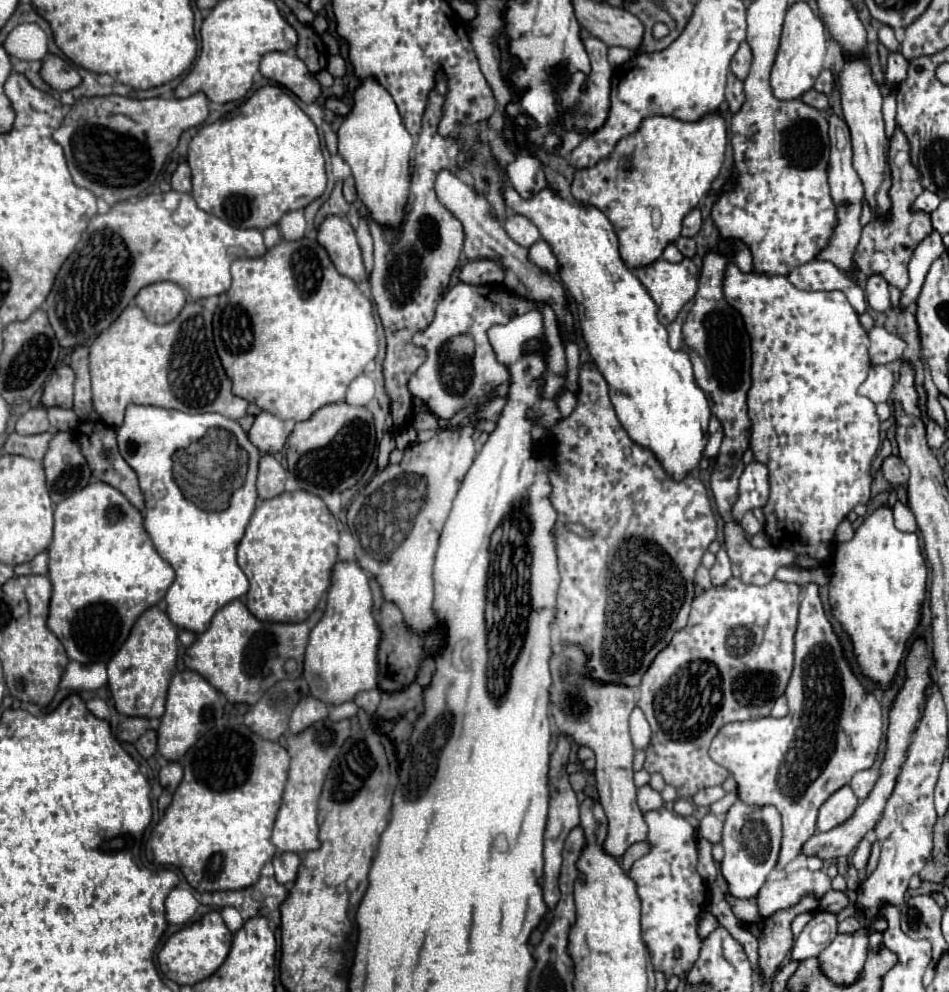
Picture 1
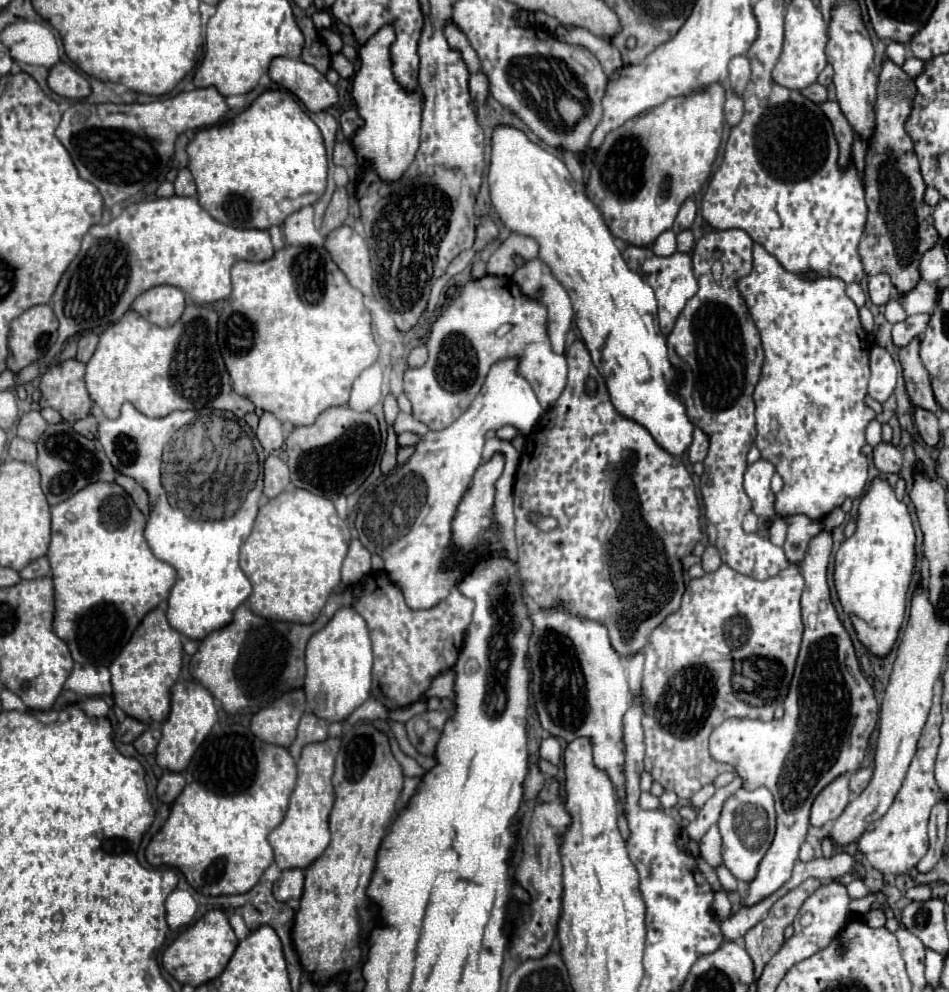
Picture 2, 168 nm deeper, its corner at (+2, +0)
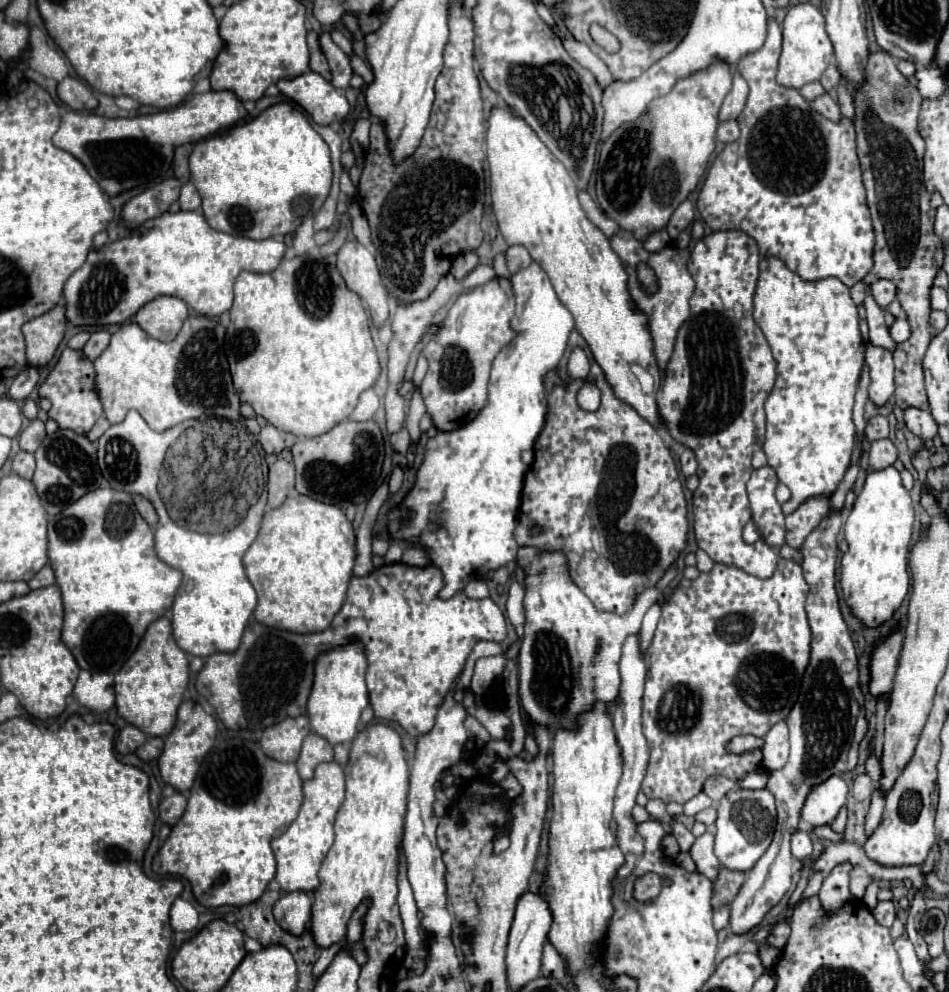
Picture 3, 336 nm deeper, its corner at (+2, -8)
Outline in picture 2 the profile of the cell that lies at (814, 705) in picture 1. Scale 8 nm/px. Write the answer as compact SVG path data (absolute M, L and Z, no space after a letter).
M820 532L810 542L802 560L802 576L806 580L802 592L804 636L794 678L784 700L784 716L772 722L728 718L710 736L710 756L718 762L732 764L742 778L742 788L756 790L764 786L776 800L776 836L742 904L760 902L760 898L776 892L790 878L810 828L814 798L844 772L856 772L860 768L866 756L868 738L878 722L879 706L874 690L860 672L852 640L830 600L826 582L830 552L832 536Z

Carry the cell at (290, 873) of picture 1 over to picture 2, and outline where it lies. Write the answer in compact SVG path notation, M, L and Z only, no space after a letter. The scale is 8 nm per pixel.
M288 868L282 872L282 876L274 882L274 898L284 902L290 898L300 898L304 886L304 870L302 868Z

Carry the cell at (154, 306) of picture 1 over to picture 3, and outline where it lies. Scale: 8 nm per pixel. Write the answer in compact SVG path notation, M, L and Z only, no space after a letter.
M160 296L148 302L134 316L140 328L156 340L172 340L180 332L184 320L188 316L188 306L174 296Z

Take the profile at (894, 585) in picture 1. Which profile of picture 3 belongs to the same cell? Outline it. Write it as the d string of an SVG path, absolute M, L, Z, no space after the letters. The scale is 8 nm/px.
M894 466L870 472L844 524L844 536L850 548L842 556L840 572L844 600L852 608L854 616L858 616L866 626L878 626L890 620L908 594L908 552L912 524L912 498L902 486L900 472Z

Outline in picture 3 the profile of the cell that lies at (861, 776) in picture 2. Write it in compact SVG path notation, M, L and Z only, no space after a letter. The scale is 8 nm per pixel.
M860 774L852 784L852 796L858 802L862 802L862 800L868 800L870 794L872 794L872 780L866 774Z

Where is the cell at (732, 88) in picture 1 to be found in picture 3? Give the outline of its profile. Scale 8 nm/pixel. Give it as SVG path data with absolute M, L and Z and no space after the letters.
M732 120L732 122L722 122L722 124L718 126L718 130L716 130L716 138L718 138L720 142L724 142L724 144L734 142L738 136L740 136L740 128L738 128L738 122L736 122L736 120Z

